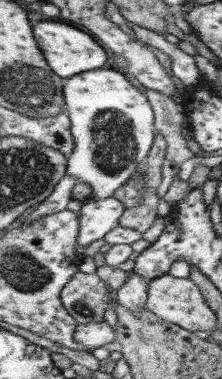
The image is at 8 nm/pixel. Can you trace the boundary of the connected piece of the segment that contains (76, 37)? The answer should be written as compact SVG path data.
M40 22L36 24L36 40L40 40L40 48L44 48L44 56L48 56L48 62L52 64L52 70L58 74L63 80L74 77L82 72L96 71L101 69L106 60L108 60L108 52L104 52L104 48L90 36L86 34L86 30L78 30L70 23L62 22Z

